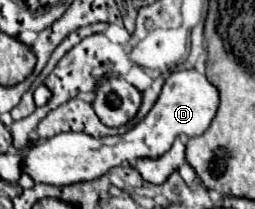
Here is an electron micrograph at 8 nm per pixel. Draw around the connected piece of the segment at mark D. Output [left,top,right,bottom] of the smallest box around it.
[21,69,219,185]

